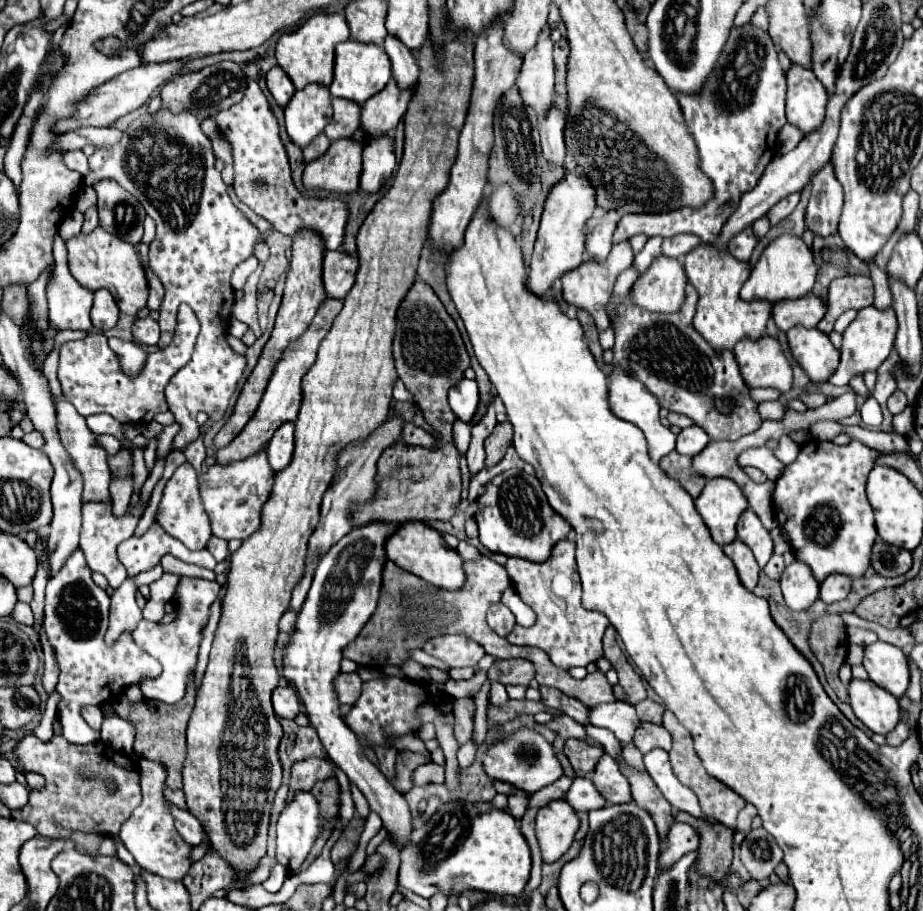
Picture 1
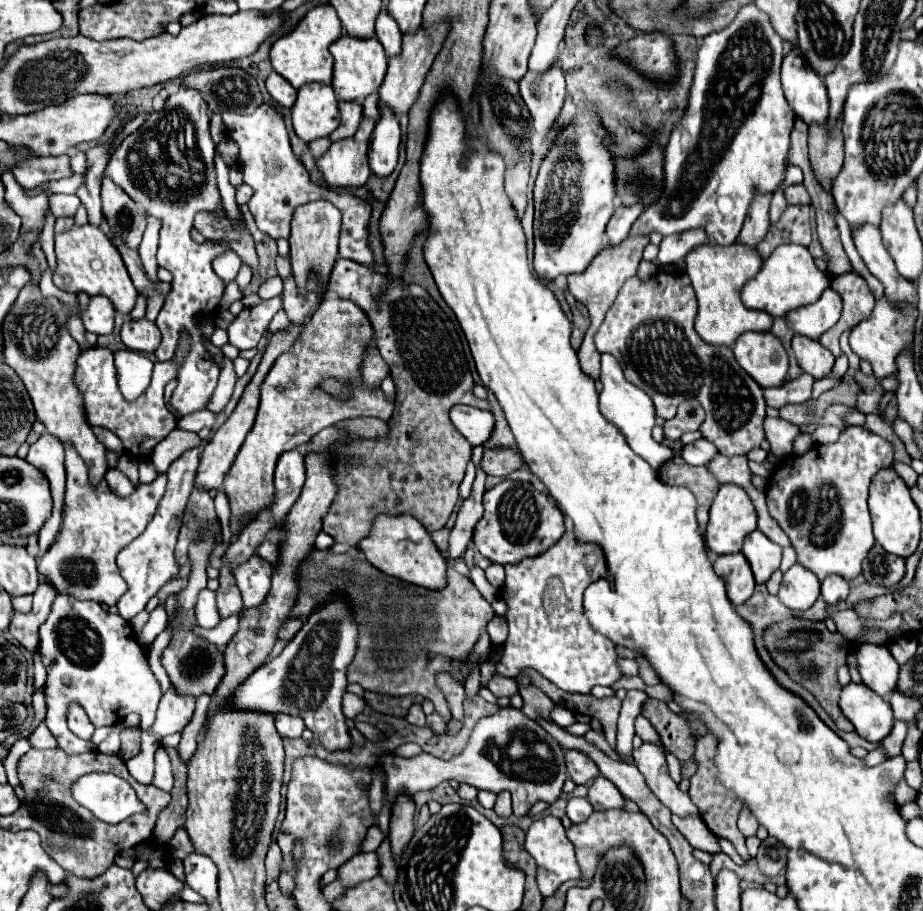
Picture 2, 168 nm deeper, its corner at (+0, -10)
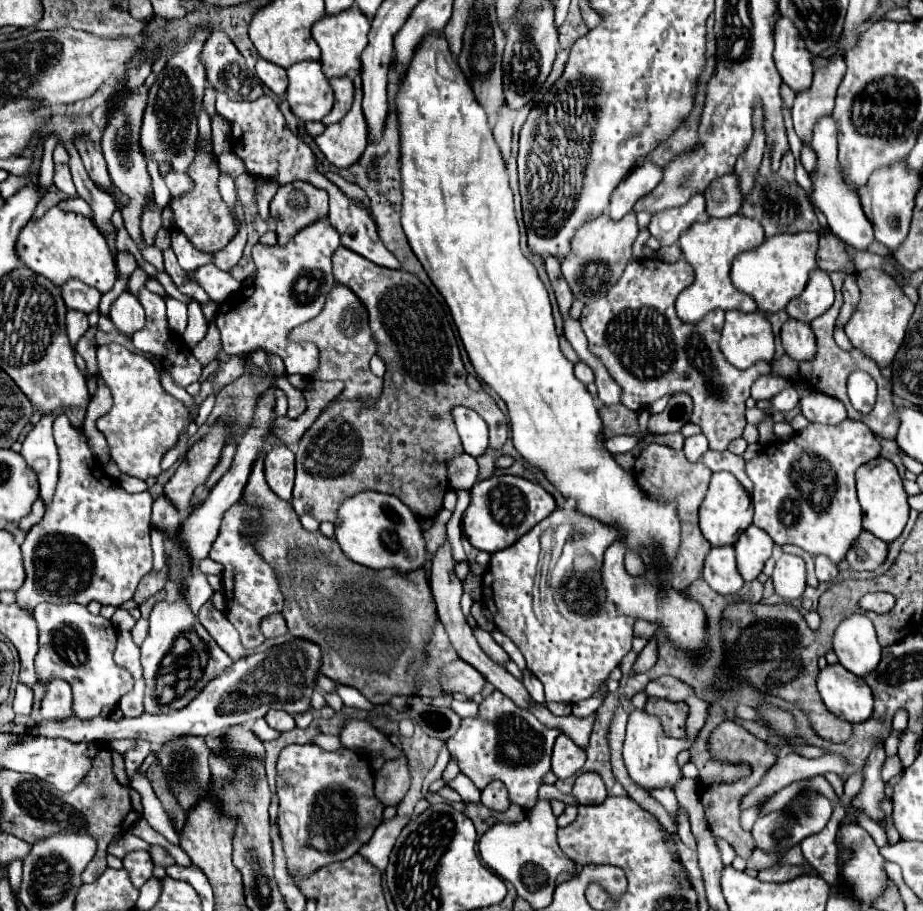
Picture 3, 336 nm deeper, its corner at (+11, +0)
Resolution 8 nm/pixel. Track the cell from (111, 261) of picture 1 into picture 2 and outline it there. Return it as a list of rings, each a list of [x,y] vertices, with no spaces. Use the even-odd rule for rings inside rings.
[[[93,224],[73,226],[71,230],[61,232],[59,236],[55,234],[55,254],[57,254],[57,268],[53,272],[53,284],[57,288],[65,292],[87,292],[89,296],[103,294],[113,302],[115,310],[121,314],[129,314],[133,310],[137,290],[127,274],[119,250],[99,226]]]

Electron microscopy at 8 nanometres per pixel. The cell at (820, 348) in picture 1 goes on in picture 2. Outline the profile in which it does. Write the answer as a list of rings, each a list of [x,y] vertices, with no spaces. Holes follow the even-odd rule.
[[[795,334],[791,346],[803,372],[811,374],[813,378],[825,378],[831,372],[835,364],[835,356],[831,354],[831,350],[823,348],[819,340]]]

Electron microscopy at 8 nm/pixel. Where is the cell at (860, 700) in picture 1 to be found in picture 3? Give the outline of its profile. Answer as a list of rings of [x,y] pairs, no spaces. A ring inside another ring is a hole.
[[[828,666],[818,676],[818,692],[826,704],[826,708],[836,714],[838,718],[850,722],[850,724],[862,724],[866,722],[874,712],[874,696],[870,692],[870,686],[864,682],[864,678],[854,676],[844,666]]]

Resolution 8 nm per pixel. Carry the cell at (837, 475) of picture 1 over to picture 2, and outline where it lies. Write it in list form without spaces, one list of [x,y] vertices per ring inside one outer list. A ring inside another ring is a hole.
[[[849,426],[845,430],[857,432],[841,432],[837,442],[819,444],[801,456],[789,456],[787,460],[781,460],[771,472],[767,486],[767,506],[771,518],[777,520],[781,530],[789,536],[793,548],[797,550],[797,560],[815,572],[819,580],[829,574],[839,574],[847,580],[853,580],[861,574],[861,562],[875,544],[867,510],[869,482],[873,474],[893,464],[893,446],[887,440],[861,426]]]

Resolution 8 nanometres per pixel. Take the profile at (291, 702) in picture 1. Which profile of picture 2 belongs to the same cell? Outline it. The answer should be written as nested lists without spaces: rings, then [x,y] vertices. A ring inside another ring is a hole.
[[[279,714],[279,716],[275,716],[275,728],[281,738],[299,738],[301,732],[305,730],[305,724],[301,718]]]

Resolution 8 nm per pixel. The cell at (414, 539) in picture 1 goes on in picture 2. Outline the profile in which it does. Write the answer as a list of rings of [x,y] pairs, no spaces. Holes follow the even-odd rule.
[[[379,514],[375,516],[375,522],[371,524],[369,534],[359,542],[357,546],[369,564],[373,564],[377,570],[381,570],[387,576],[395,576],[399,580],[405,580],[409,584],[417,584],[423,588],[443,588],[447,584],[445,570],[447,562],[443,560],[443,554],[433,544],[429,532],[423,528],[423,524],[409,516],[409,514]]]

